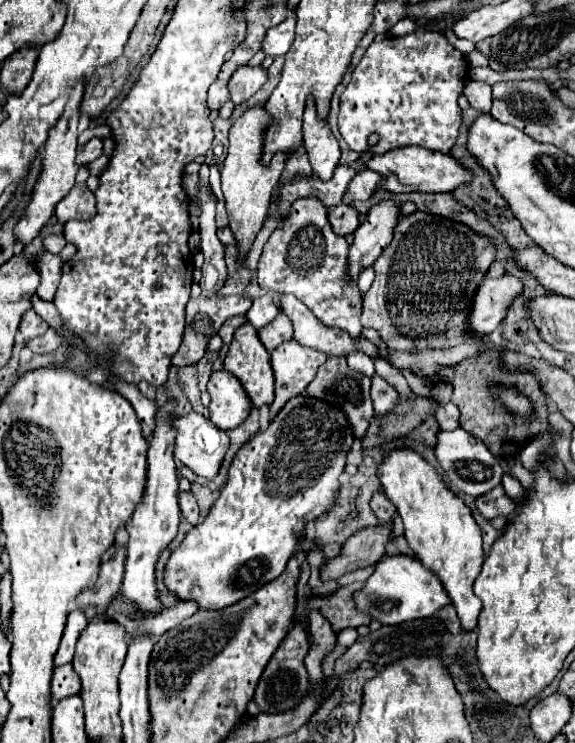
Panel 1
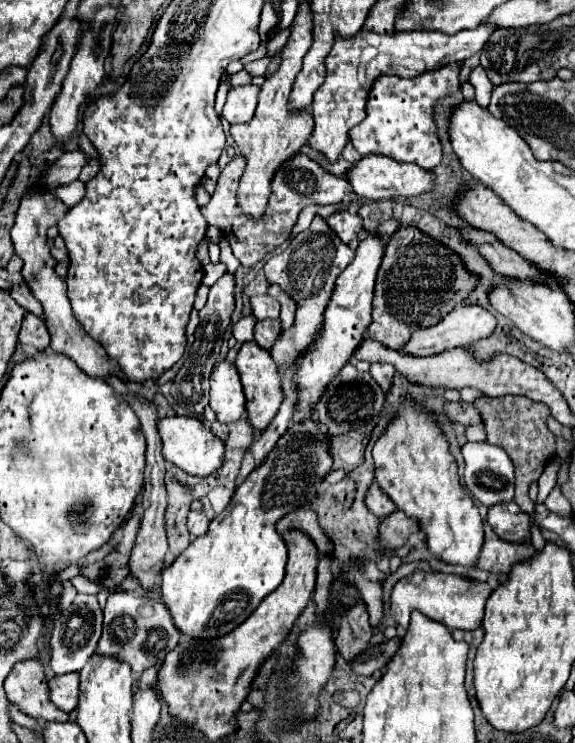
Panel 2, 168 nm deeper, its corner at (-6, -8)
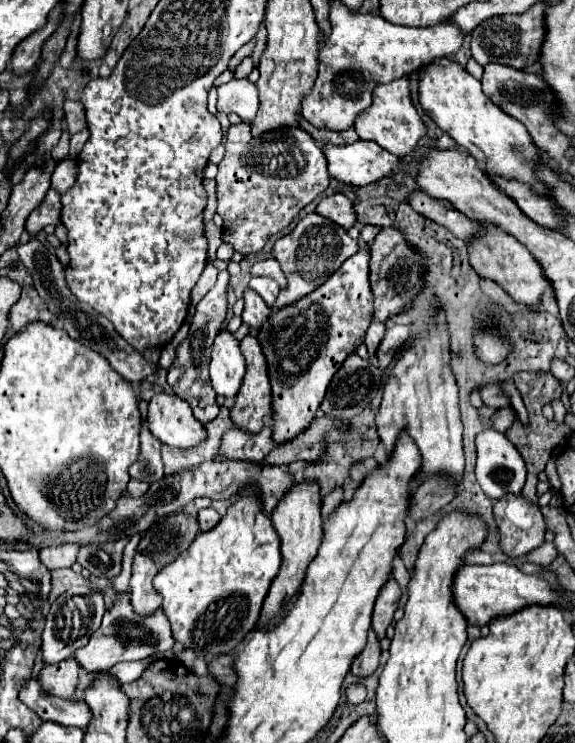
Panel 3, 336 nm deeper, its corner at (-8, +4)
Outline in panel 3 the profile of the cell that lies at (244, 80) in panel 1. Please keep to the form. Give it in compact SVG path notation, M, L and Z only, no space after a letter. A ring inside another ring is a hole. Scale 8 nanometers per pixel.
M242 78L218 86L218 110L224 114L236 112L242 120L252 120L258 110L256 84Z

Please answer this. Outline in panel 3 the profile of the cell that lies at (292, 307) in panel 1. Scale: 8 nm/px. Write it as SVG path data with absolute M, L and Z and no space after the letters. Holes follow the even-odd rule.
M274 258L256 262L250 272L252 272L252 276L268 276L268 278L274 278L274 280L280 284L280 288L286 288L286 278L284 278L284 274L282 274L280 264L278 264Z

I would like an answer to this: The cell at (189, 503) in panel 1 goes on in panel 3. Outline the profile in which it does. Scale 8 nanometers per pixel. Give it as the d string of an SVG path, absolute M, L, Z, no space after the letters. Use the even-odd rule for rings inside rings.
M204 508L204 510L198 510L198 526L200 526L200 532L206 532L210 528L214 528L220 520L220 514L214 510L214 508Z

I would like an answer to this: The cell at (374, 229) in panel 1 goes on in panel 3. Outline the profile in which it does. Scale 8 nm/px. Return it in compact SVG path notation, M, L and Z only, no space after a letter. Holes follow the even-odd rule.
M360 244L360 252L350 256L336 272L330 276L320 288L316 288L312 294L304 296L296 304L284 308L284 310L272 310L270 318L264 322L264 326L258 330L258 340L262 344L266 362L268 362L268 374L272 384L272 406L274 406L274 442L280 444L282 440L292 440L296 434L306 430L310 422L314 420L314 414L326 394L326 388L336 374L336 370L342 366L346 356L356 352L356 348L364 342L366 328L372 322L374 314L374 298L370 292L370 246Z

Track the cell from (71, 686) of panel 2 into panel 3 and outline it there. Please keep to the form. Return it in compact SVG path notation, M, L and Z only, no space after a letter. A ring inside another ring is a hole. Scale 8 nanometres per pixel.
M74 658L62 660L60 664L46 664L38 676L38 682L44 692L58 696L58 698L70 698L74 696L74 690L78 686L80 668Z

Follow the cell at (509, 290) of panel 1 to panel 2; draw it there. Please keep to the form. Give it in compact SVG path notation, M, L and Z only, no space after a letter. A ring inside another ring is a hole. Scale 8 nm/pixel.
M458 304L438 324L414 332L412 338L404 344L402 352L412 354L412 356L432 356L432 354L440 354L440 352L452 350L452 348L468 348L468 344L474 344L476 340L480 340L484 336L490 336L494 332L494 328L496 328L496 318L488 310Z

